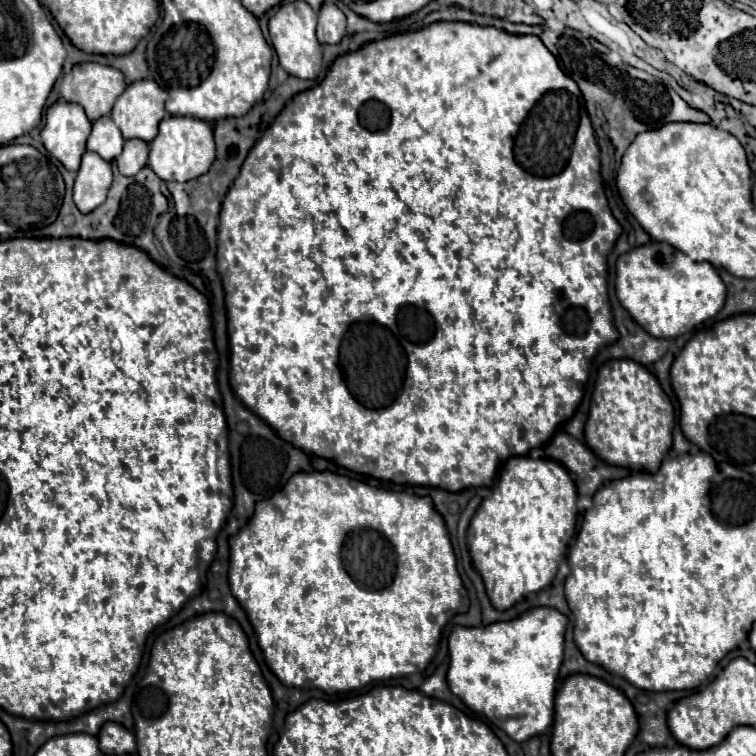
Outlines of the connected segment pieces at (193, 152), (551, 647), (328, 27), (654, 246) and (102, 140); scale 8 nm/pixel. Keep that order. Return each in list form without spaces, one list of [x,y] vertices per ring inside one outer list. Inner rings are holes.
[[[164,117],[158,127],[156,139],[150,143],[148,165],[162,181],[190,181],[204,175],[214,161],[214,135],[208,123],[194,117]]]
[[[538,607],[508,623],[454,627],[448,641],[448,685],[452,693],[472,711],[500,725],[516,741],[540,735],[554,719],[554,695],[564,659],[566,623],[568,619],[560,611]]]
[[[322,5],[318,11],[318,41],[338,45],[346,35],[346,17],[336,5]]]
[[[652,241],[618,257],[616,295],[646,333],[672,339],[714,317],[726,301],[726,285],[710,263],[696,263],[672,245]]]
[[[102,117],[92,125],[88,139],[88,151],[98,153],[104,161],[112,161],[122,153],[122,133],[110,117]]]

